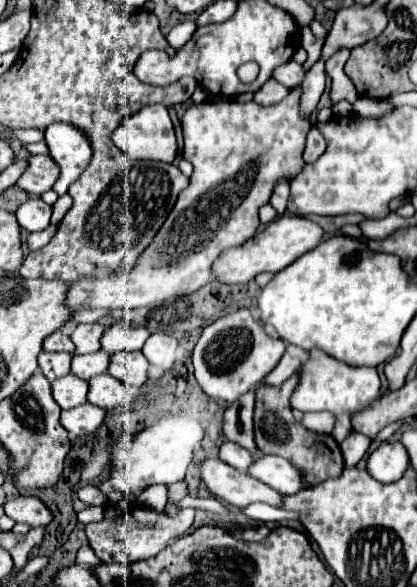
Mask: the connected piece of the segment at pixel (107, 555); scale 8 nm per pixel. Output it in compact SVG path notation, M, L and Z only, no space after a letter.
M135 506L133 510L125 510L123 514L119 514L119 516L115 514L115 518L113 518L111 512L107 514L107 508L105 508L105 518L99 522L87 524L85 534L89 538L89 546L93 548L93 552L97 554L97 558L101 562L105 562L105 564L117 562L117 564L129 566L133 562L151 558L153 554L161 552L173 538L183 536L189 530L189 526L193 524L193 516L195 516L195 510L183 510L183 512L179 512L179 516L171 518L167 514L153 512L145 506Z

